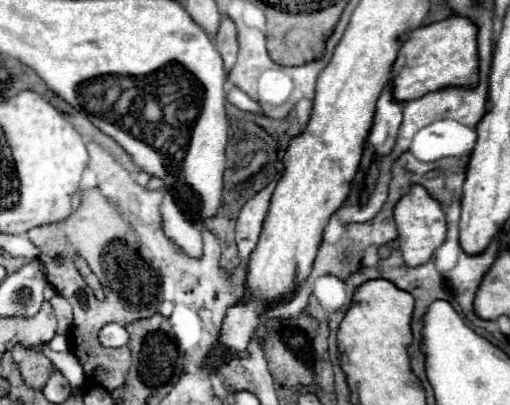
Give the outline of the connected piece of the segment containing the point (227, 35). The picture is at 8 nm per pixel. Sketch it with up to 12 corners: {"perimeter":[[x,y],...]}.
{"perimeter":[[222,18],[216,42],[224,68],[236,62],[236,24]]}

